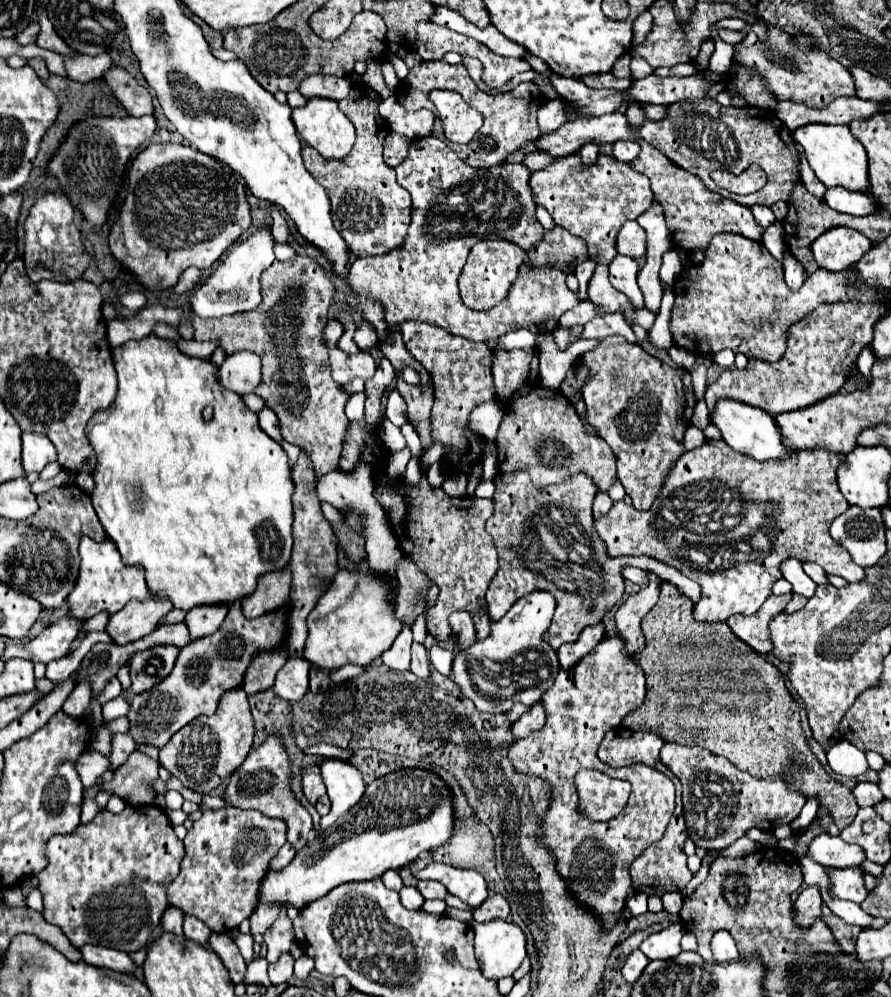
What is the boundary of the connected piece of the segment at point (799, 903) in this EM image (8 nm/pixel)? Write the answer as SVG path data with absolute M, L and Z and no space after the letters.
M808 886L804 892L800 892L796 902L792 904L792 914L800 928L810 928L816 920L820 920L822 900L818 888Z

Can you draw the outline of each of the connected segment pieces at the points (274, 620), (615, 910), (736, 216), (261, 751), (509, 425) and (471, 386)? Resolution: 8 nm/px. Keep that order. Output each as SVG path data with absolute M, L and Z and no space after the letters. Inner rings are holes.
M240 600L230 604L228 616L218 628L216 634L190 642L180 648L180 656L176 658L176 666L160 684L152 690L134 696L128 712L130 720L130 736L136 744L150 744L162 748L168 740L188 722L202 714L214 714L218 708L218 700L224 692L238 688L242 684L244 672L260 650L278 648L284 642L284 630L288 634L288 610L280 608L276 612L264 614L260 618L248 620L242 616Z
M618 636L604 638L572 670L560 670L554 686L540 700L546 710L546 724L528 738L514 740L508 750L508 760L516 772L538 776L548 782L552 800L536 836L554 852L556 872L568 884L568 892L590 912L598 914L602 928L614 928L632 892L628 868L632 860L636 860L634 856L640 856L650 844L664 836L676 808L674 784L662 772L644 764L634 764L630 776L628 768L608 768L596 756L604 734L620 726L622 718L644 704L646 698L644 672L634 660L628 660L622 650L624 642ZM580 768L600 770L610 778L630 782L630 800L620 816L608 822L590 822L576 812L578 794L574 788L574 774Z
M640 140L640 156L630 164L636 172L644 174L650 178L652 182L652 192L656 196L656 200L662 204L664 208L664 216L666 222L672 230L672 238L674 244L682 246L684 250L692 252L694 248L702 248L706 250L710 240L718 233L734 232L740 234L744 238L750 238L754 242L762 240L762 226L754 220L750 208L740 206L734 200L722 198L716 192L710 192L702 180L698 176L692 176L690 172L678 168L676 164L672 164L660 150L656 150L654 146L650 146L648 142Z
M268 736L268 740L256 748L250 750L250 754L246 756L244 764L232 772L228 788L224 792L224 798L228 800L230 806L234 808L242 808L242 810L258 810L264 816L272 816L272 818L280 818L288 824L288 842L294 844L296 850L304 848L310 840L316 838L316 832L312 828L312 818L306 812L306 808L292 796L290 788L288 788L288 772L290 772L290 760L286 750L282 748L280 738Z
M536 386L528 396L512 400L502 418L496 444L498 468L502 472L526 470L538 488L562 482L578 472L590 476L602 492L616 480L616 458L612 450L600 436L592 436L584 430L584 422L576 408L568 404L558 390Z
M404 322L398 326L404 346L408 352L432 372L434 386L436 386L436 404L432 408L432 438L434 442L452 444L452 452L444 458L448 466L448 474L456 472L460 464L476 464L482 458L484 440L478 434L468 430L468 416L480 402L494 400L494 384L492 384L492 352L486 344L476 344L464 340L462 336L452 336L442 328L428 326L424 322Z

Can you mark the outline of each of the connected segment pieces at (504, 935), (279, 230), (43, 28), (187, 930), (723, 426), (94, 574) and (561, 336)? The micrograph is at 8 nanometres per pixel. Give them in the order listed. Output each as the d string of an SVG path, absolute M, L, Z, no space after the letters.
M492 920L488 924L472 922L474 934L476 934L476 960L480 964L480 970L484 978L500 980L506 976L512 976L516 968L520 968L522 960L526 958L526 936L524 932L506 920Z
M270 204L268 210L270 210L270 216L272 216L272 220L274 220L274 224L272 224L272 234L274 234L274 238L276 238L280 244L286 244L286 238L288 238L288 226L286 226L284 216L280 214L278 206L274 206L274 204Z
M36 2L36 12L38 12L38 22L40 22L40 36L38 36L38 46L58 52L62 56L76 56L78 52L72 52L72 48L68 48L68 44L64 44L64 40L60 40L60 36L56 34L56 30L52 28L52 22L46 16L46 10L42 8L40 2Z
M184 914L184 936L186 936L186 938L202 944L202 942L208 942L210 934L212 934L210 928L208 928L202 920L198 920L196 916Z
M718 400L716 408L710 412L710 422L720 430L724 442L732 450L736 450L740 454L746 454L754 460L764 462L764 460L770 460L770 458L784 458L792 452L782 444L782 436L780 436L780 430L776 428L774 418L768 412L764 412L762 408L744 404L740 400Z
M84 536L80 540L80 576L78 582L68 596L68 616L74 616L76 620L88 620L98 612L108 612L114 614L120 608L126 606L130 600L146 600L150 596L144 572L140 568L130 568L122 564L120 552L116 550L116 544L106 538L106 542L94 542L92 538Z
M558 326L554 331L553 331L555 341L558 345L558 347L562 350L565 351L568 349L568 344L569 344L569 328L563 327L563 326Z

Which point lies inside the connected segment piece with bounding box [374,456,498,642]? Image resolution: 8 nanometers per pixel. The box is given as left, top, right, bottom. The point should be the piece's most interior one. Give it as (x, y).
(446, 537)

